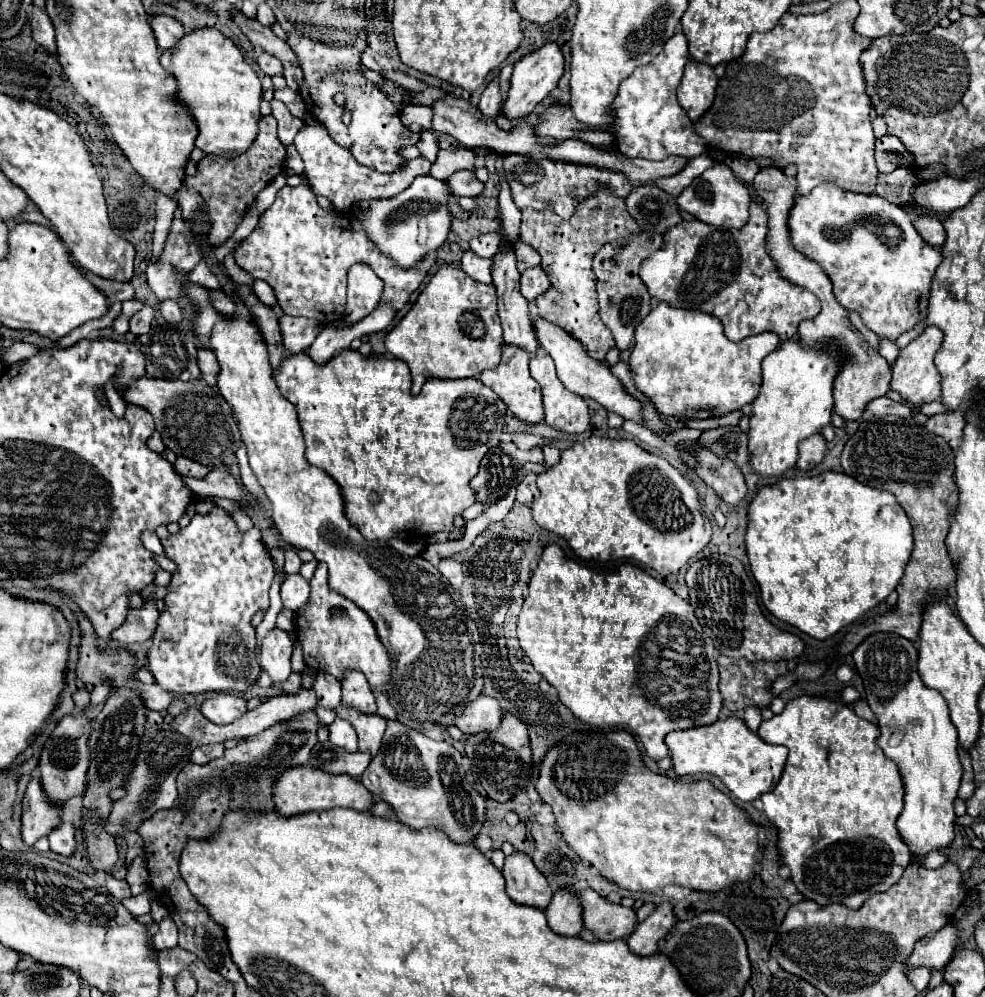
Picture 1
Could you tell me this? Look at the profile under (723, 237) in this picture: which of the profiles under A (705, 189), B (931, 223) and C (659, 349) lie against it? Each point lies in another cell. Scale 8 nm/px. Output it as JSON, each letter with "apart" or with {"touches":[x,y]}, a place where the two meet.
{"A":{"touches":[727,226]},"B":"apart","C":{"touches":[719,322]}}

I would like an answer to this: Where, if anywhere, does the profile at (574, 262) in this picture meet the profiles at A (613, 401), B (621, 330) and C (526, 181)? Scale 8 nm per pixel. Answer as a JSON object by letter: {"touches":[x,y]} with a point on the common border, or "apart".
{"A":{"touches":[570,335]},"B":{"touches":[597,283]},"C":{"touches":[577,205]}}

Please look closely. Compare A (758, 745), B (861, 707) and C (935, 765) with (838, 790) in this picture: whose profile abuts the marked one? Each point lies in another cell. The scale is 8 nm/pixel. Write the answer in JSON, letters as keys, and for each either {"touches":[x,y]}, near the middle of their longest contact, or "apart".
{"A":{"touches":[784,764]},"B":{"touches":[862,717]},"C":{"touches":[904,791]}}

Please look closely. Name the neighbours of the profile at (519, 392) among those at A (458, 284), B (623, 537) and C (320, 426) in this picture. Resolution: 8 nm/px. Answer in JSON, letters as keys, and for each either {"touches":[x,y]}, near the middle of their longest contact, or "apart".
{"A":{"touches":[496,366]},"B":"apart","C":{"touches":[496,395]}}

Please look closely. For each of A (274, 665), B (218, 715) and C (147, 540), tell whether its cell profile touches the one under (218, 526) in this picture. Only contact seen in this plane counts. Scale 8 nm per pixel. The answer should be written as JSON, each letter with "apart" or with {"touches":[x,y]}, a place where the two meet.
{"A":{"touches":[258,659]},"B":{"touches":[218,692]},"C":{"touches":[162,547]}}

